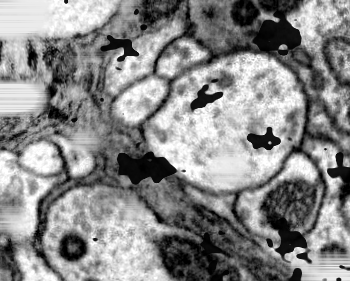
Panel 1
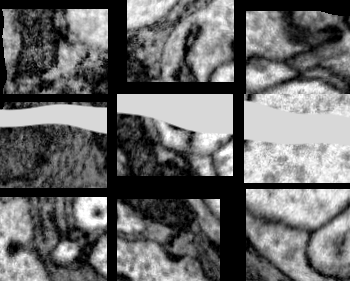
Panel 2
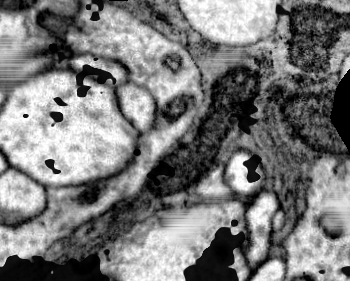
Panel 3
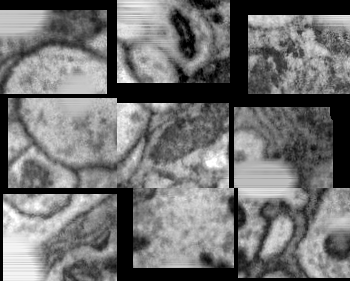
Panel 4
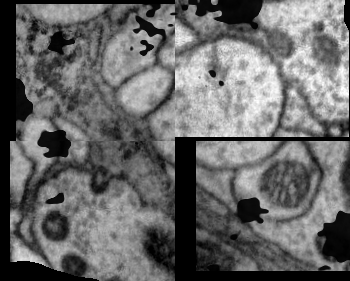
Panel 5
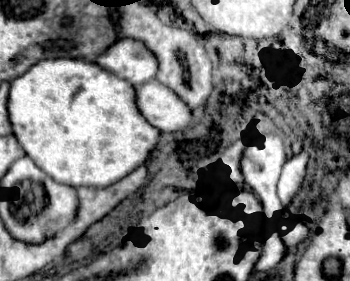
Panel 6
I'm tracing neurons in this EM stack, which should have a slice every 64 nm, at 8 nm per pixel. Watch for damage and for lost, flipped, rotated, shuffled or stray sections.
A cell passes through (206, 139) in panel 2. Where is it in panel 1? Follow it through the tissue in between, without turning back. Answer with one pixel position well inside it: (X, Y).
(135, 106)

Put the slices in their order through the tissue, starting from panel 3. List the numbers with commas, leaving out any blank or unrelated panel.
3, 2, 4, 6, 5, 1

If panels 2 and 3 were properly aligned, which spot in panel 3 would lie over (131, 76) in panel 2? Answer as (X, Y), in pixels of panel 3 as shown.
(236, 94)

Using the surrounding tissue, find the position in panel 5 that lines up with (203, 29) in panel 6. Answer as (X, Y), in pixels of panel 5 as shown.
(114, 20)

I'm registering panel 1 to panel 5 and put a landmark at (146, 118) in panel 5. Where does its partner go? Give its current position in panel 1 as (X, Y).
(148, 127)

